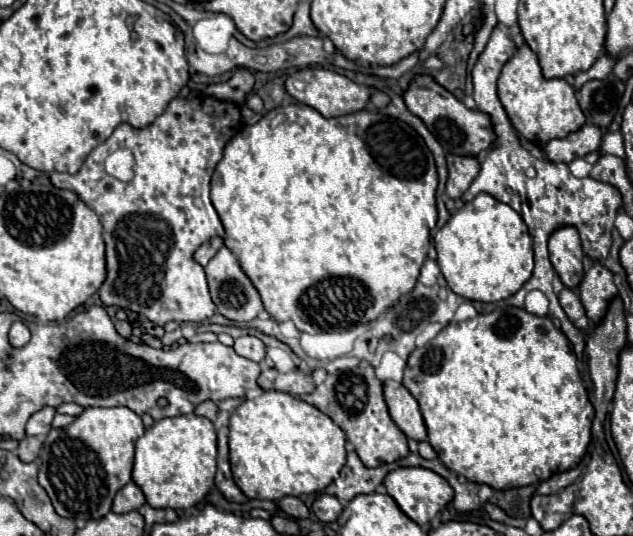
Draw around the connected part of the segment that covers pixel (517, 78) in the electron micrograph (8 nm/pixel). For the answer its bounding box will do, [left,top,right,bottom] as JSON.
[499,43,585,141]

